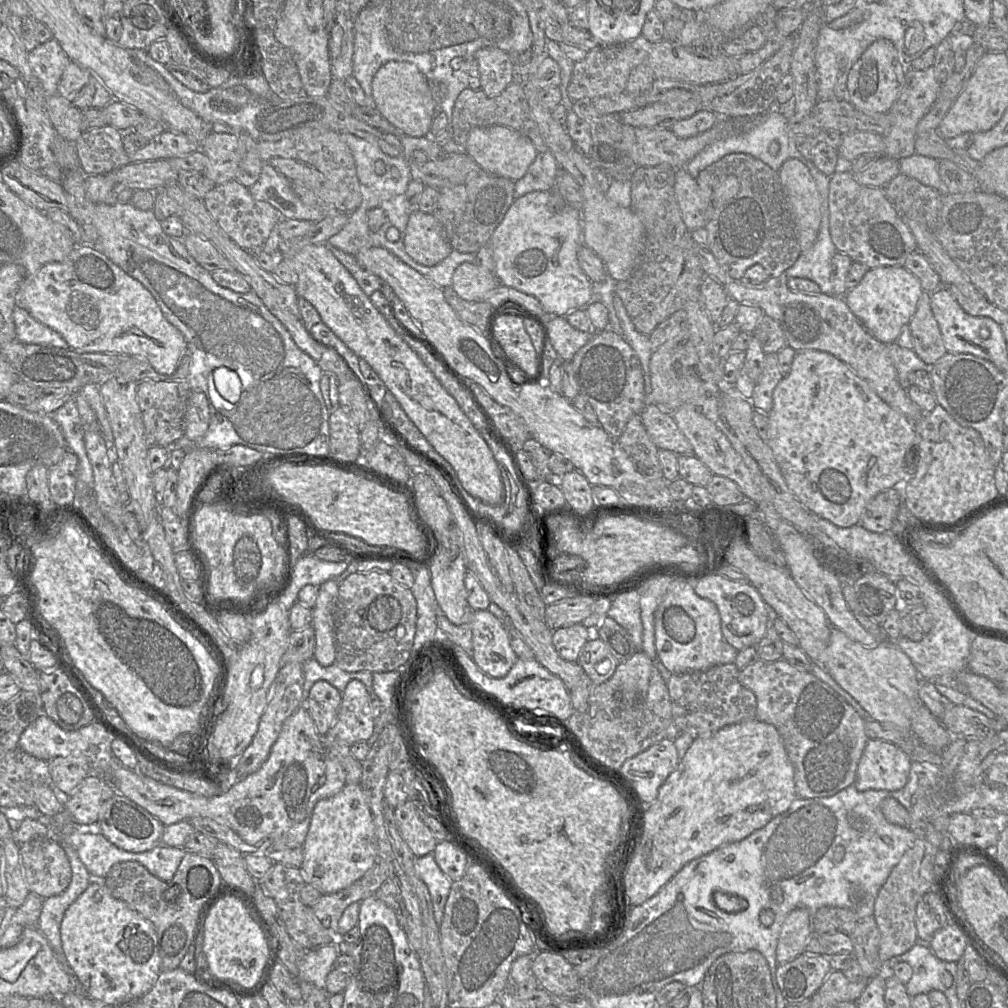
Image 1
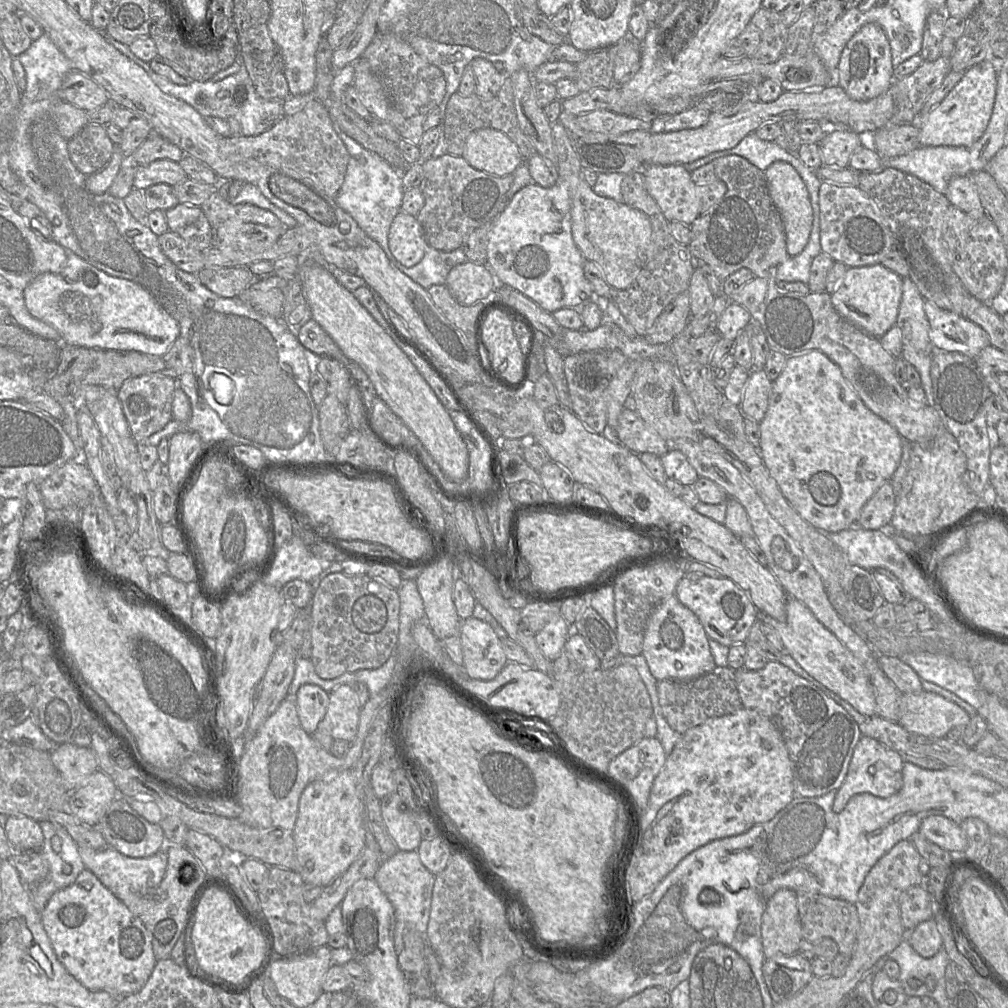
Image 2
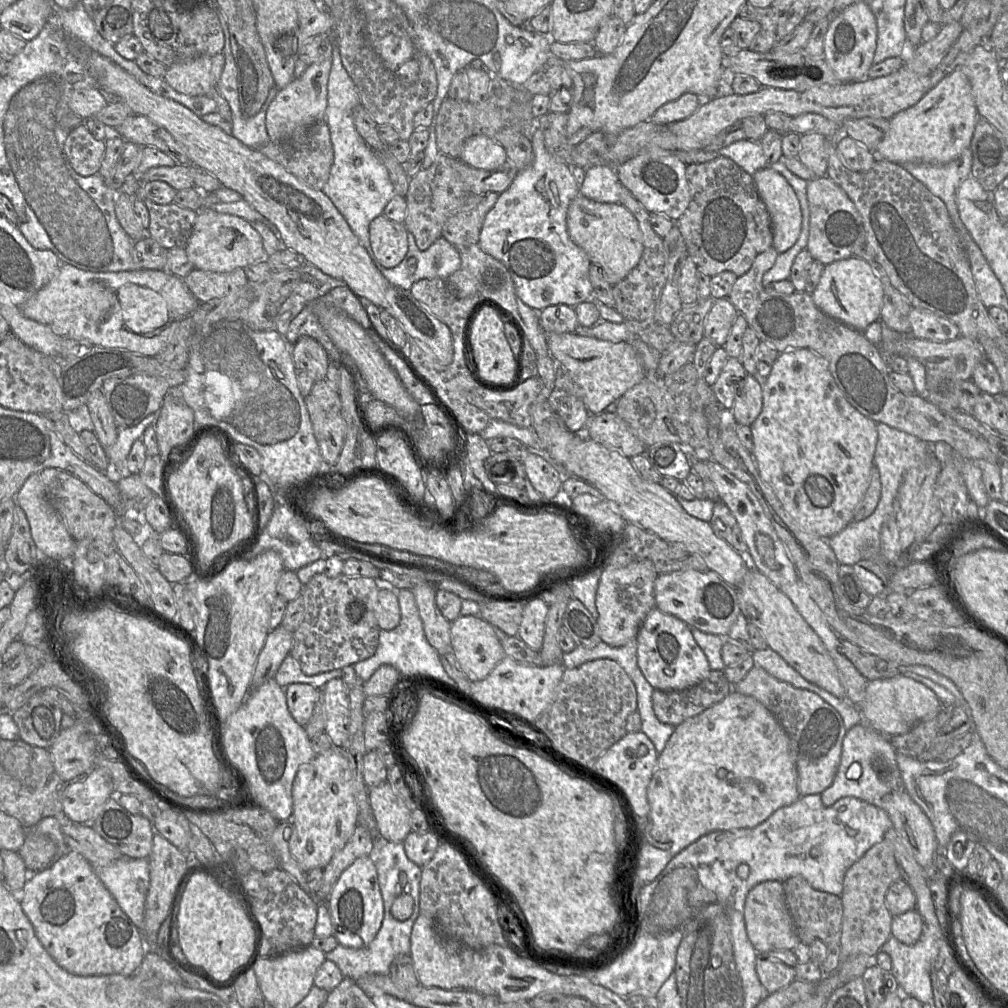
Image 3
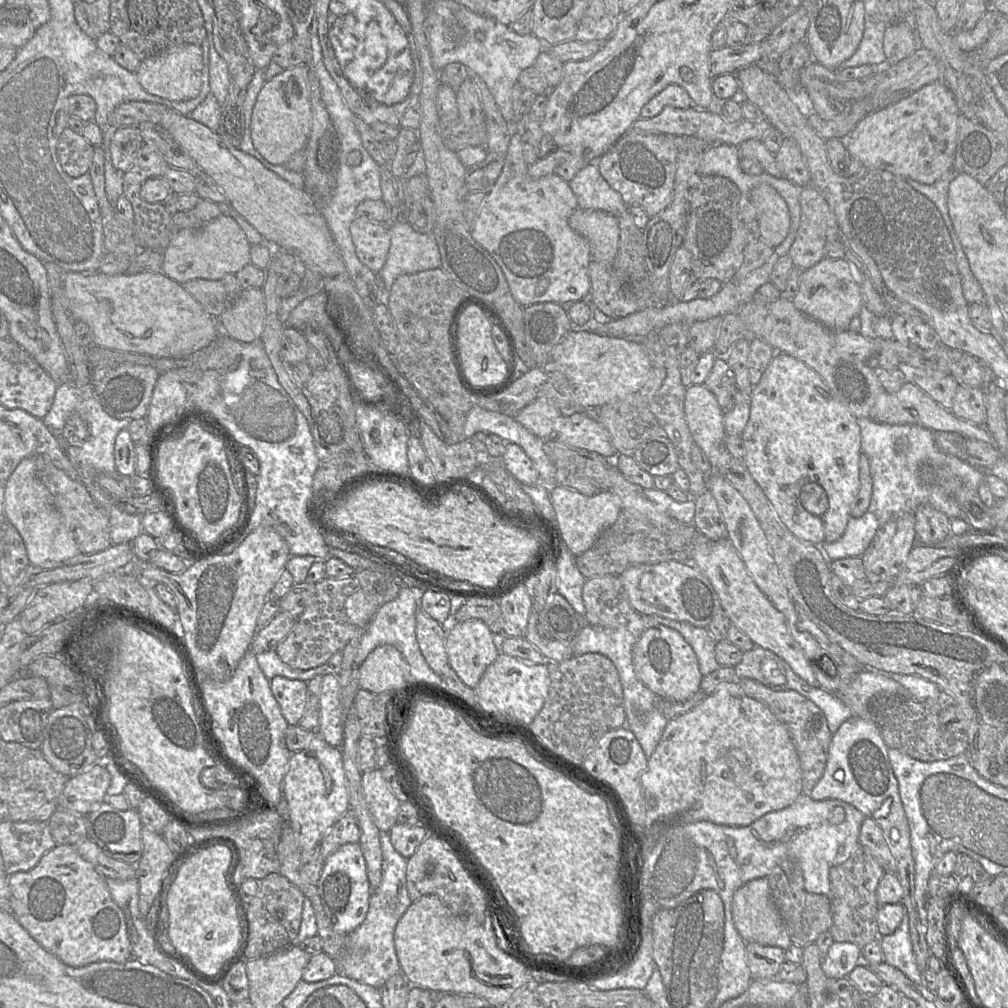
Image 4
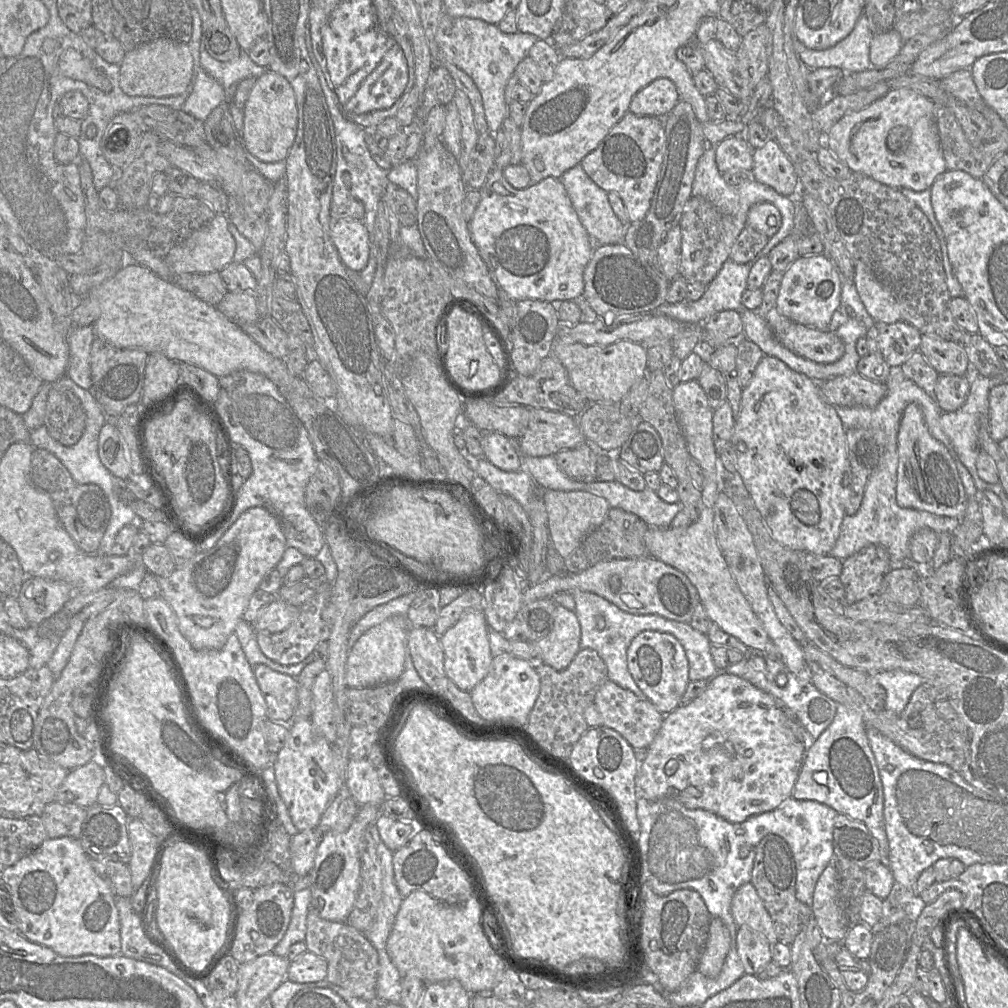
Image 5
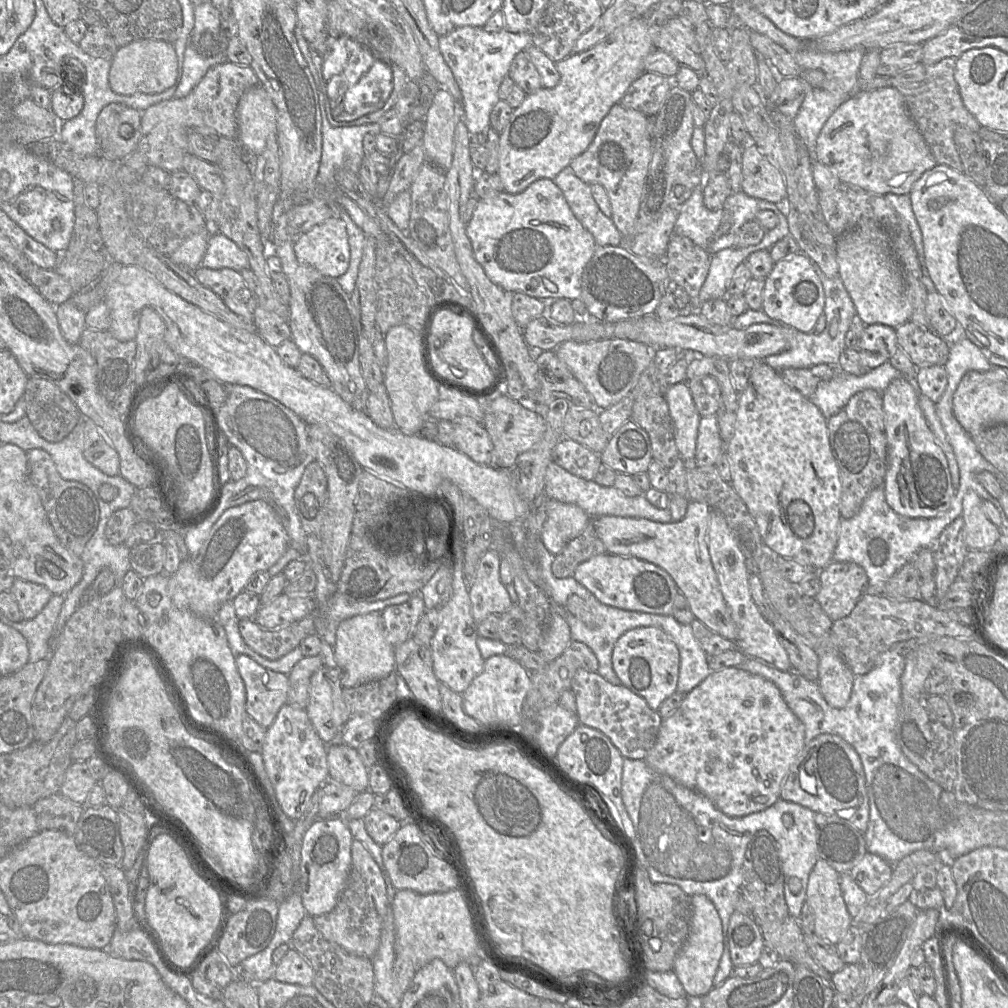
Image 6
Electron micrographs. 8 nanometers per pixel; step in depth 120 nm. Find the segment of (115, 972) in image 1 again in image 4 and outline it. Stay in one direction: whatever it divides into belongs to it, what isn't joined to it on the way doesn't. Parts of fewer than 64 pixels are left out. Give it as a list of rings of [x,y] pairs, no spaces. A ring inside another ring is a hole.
[[[57,844],[32,869],[9,875],[8,883],[12,914],[44,949],[62,963],[83,967],[102,961],[123,963],[132,957],[125,917],[111,898],[105,878],[79,855],[74,846]]]

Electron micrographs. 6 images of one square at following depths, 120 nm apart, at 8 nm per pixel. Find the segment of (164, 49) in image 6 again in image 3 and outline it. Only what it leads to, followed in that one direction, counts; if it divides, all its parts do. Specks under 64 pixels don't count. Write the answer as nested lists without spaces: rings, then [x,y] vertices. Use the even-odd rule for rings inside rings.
[[[202,55],[187,62],[167,66],[163,79],[176,91],[190,95],[206,95],[212,89],[211,57]]]

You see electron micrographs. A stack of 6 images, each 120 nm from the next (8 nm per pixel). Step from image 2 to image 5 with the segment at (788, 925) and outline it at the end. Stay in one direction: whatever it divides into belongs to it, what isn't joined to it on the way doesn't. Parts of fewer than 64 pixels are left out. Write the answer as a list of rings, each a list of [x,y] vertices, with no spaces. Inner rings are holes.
[[[750,882],[742,885],[734,893],[731,901],[731,913],[737,926],[748,926],[761,933],[771,945],[779,941],[772,919]]]

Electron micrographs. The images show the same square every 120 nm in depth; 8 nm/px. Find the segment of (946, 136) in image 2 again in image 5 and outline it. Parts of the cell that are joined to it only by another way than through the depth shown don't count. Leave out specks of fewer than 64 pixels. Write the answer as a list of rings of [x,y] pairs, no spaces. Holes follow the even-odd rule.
[[[894,88],[864,109],[842,117],[824,137],[824,145],[853,173],[862,173],[894,188],[930,189],[947,169],[935,124],[935,104],[908,88]]]

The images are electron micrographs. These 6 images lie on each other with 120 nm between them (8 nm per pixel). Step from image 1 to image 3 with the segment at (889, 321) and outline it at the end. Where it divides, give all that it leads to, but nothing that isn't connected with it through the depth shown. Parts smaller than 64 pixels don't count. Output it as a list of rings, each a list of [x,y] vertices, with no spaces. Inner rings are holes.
[[[851,257],[825,265],[811,295],[815,305],[826,315],[856,330],[864,331],[880,320],[884,287],[880,276],[867,261]]]

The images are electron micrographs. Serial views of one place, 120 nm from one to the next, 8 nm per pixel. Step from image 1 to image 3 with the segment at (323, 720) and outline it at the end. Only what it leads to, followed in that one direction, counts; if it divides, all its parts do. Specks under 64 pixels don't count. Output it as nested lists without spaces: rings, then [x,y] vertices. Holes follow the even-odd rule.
[[[292,683],[283,688],[292,717],[300,726],[306,726],[314,710],[318,689],[307,683]]]

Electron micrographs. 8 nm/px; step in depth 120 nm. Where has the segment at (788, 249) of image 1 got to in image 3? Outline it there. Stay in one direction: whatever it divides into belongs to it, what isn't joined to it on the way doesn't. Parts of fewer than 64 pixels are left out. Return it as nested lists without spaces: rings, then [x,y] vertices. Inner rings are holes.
[[[724,156],[687,165],[685,175],[693,197],[675,222],[688,257],[696,264],[698,273],[713,277],[730,271],[740,277],[751,268],[755,258],[773,244],[771,217],[757,192],[753,175]]]

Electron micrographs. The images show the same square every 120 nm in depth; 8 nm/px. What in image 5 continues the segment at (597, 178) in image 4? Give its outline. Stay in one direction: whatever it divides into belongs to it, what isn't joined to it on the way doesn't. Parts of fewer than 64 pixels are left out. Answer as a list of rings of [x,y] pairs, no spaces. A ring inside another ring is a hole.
[[[581,165],[567,170],[559,179],[564,185],[571,203],[592,241],[597,245],[622,243],[627,225],[614,213],[608,201],[608,192],[601,189],[584,171]]]

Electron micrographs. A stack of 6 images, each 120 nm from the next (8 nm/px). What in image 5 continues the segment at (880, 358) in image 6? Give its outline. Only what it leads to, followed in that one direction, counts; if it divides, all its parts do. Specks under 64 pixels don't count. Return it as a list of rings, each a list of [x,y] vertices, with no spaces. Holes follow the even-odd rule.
[[[905,321],[878,323],[877,330],[880,353],[890,367],[900,367],[919,349],[922,333]]]

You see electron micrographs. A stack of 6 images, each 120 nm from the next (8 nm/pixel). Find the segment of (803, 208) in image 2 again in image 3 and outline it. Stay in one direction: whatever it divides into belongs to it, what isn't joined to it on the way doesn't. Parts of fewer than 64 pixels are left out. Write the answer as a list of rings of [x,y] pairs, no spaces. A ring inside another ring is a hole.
[[[767,166],[754,175],[757,192],[770,214],[773,231],[772,248],[778,253],[790,249],[802,229],[799,200],[786,178]]]

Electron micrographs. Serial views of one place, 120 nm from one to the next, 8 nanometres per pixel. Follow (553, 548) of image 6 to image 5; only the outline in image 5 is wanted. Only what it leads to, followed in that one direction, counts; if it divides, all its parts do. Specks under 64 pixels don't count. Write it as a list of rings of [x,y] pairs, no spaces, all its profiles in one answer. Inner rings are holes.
[[[544,490],[542,499],[546,506],[550,539],[563,559],[575,551],[582,540],[603,522],[611,508],[605,498],[582,490]]]

